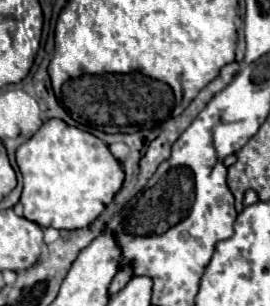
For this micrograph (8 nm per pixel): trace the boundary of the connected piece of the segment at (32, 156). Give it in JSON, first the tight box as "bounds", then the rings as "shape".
{"bounds":[17,119,123,229],"shape":[[[49,119],[41,125],[41,129],[25,141],[17,149],[17,165],[23,175],[23,217],[45,227],[55,227],[55,229],[83,229],[91,225],[97,215],[113,201],[115,193],[123,185],[123,167],[121,163],[111,155],[109,147],[97,139],[95,135],[81,131],[77,127],[67,125],[61,119]]]}

